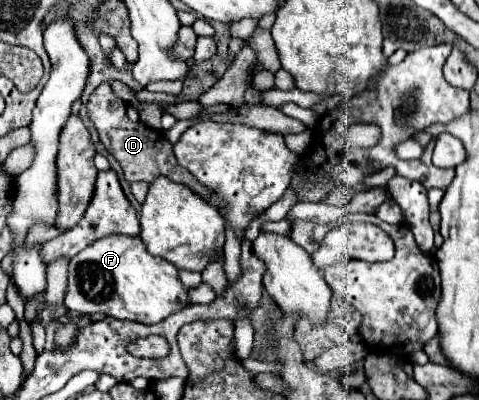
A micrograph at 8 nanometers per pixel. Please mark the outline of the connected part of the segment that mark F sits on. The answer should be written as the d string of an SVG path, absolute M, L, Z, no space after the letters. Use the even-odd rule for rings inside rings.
M107 236L81 250L69 262L69 288L65 294L65 306L79 314L101 312L117 320L135 320L141 324L157 324L167 316L187 308L189 288L179 280L179 270L151 256L141 238L131 236Z

